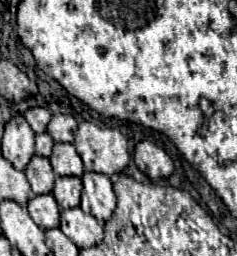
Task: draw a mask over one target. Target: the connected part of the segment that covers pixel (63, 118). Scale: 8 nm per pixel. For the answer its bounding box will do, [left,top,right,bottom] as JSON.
[48,115,78,143]

